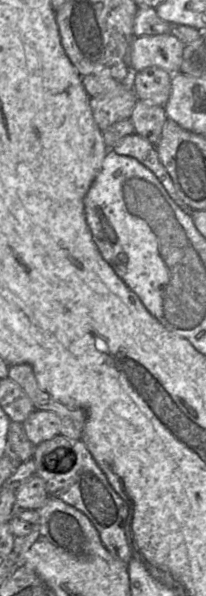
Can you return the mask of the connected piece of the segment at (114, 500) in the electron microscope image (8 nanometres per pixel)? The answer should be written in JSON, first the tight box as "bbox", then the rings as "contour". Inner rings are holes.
{"bbox":[33,434,133,564],"contour":[[[61,434],[57,435],[36,445],[33,459],[36,466],[35,474],[44,481],[48,495],[62,500],[86,515],[98,531],[105,548],[115,558],[128,564],[133,557],[127,535],[129,507],[110,485],[106,475],[97,465],[82,439],[72,440]],[[54,451],[57,453],[61,451],[60,454],[70,451],[75,455],[75,463],[70,470],[65,472],[57,471],[58,459],[52,462],[51,467],[47,467],[45,457]]]}

